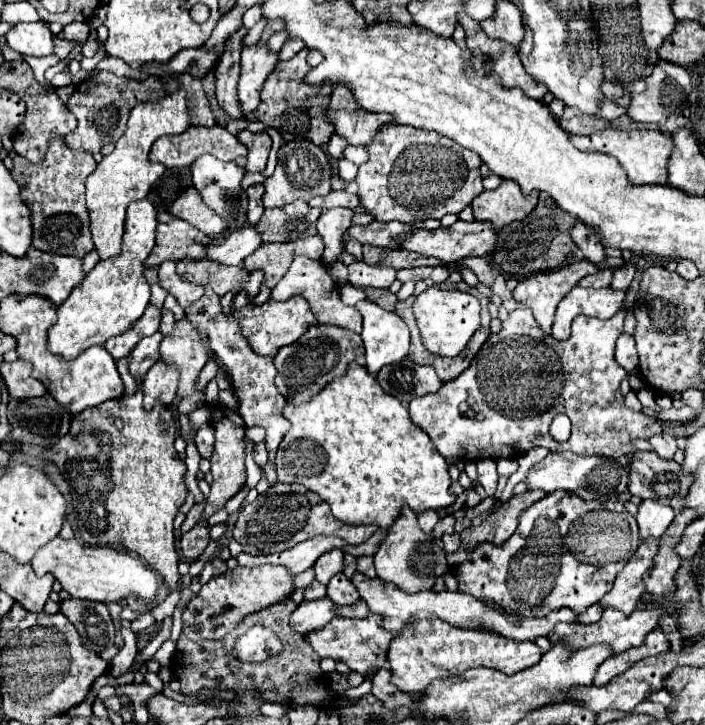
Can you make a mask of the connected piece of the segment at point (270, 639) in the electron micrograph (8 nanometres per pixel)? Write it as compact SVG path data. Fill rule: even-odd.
M261 625L251 627L235 645L235 657L239 661L265 661L279 651L279 637Z

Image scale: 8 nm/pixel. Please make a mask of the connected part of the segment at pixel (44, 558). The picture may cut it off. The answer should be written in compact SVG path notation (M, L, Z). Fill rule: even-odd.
M51 539L35 553L35 557L31 559L31 567L39 577L51 573L75 599L121 601L123 597L135 593L145 603L151 603L157 595L153 569L147 567L141 559L129 553L117 553L109 547L85 547L77 539Z

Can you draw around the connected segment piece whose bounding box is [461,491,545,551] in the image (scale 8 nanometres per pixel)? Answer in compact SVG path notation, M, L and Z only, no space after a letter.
M523 493L523 495L515 495L511 497L507 503L503 503L493 515L489 515L487 521L483 521L477 527L469 527L461 533L461 549L463 551L471 551L477 545L481 545L483 541L489 541L493 545L501 545L505 543L517 529L519 525L519 515L533 505L535 501L543 499L545 493Z

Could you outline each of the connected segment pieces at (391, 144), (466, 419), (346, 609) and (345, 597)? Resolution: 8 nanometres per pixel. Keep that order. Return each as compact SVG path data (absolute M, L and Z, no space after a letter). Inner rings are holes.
M395 123L385 125L367 153L369 161L359 167L357 175L359 199L361 207L373 213L377 221L441 219L447 213L461 213L483 191L479 165L475 165L469 149L443 145L429 131L397 129Z
M519 305L513 313L509 313L507 321L503 321L503 329L497 335L491 335L491 339L481 347L471 367L463 375L459 375L455 381L443 383L437 393L413 399L409 403L411 421L419 425L423 431L427 431L439 453L449 461L457 457L465 461L479 461L487 457L515 459L521 457L523 451L529 451L533 447L547 447L551 453L573 451L581 457L611 457L625 467L627 453L635 451L631 441L639 437L649 439L661 433L663 427L659 421L645 417L643 411L631 411L623 403L619 383L627 377L627 371L615 361L615 341L623 333L623 319L625 311L619 311L609 321L577 317L573 321L573 331L567 341L557 341L553 337L553 341L547 341L545 345L545 339L551 335L545 335L541 331L531 309ZM557 413L565 413L571 419L571 437L565 443L553 441L549 433L549 425Z
M358 602L353 606L342 606L339 607L338 616L347 617L347 618L359 618L363 619L369 615L370 610L367 604L363 602Z
M337 573L329 581L329 585L327 585L327 597L335 605L353 605L355 601L359 601L357 589L351 585L351 581L343 573Z

